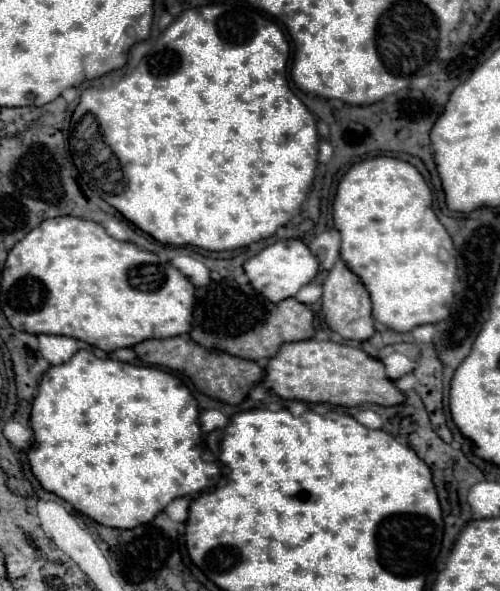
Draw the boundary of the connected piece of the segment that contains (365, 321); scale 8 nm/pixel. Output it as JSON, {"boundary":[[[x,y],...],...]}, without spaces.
{"boundary":[[[337,259],[337,263],[333,265],[333,269],[327,273],[327,277],[323,281],[321,311],[323,311],[325,321],[331,327],[331,331],[339,333],[345,341],[363,343],[363,341],[367,341],[375,333],[373,319],[371,319],[371,301],[369,301],[369,295],[367,295],[363,283],[359,281],[359,277],[353,275],[345,267],[345,263],[341,259]]]}

